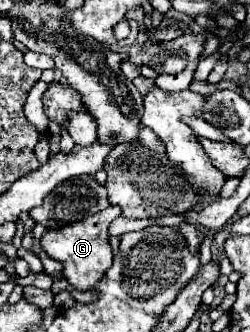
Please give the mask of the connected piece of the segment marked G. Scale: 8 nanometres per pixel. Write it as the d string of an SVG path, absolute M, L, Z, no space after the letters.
M108 206L106 210L86 216L78 222L66 224L62 228L54 228L48 230L42 238L40 244L46 250L46 254L58 262L62 262L64 266L64 278L76 286L78 290L90 290L94 286L94 282L98 282L98 278L102 278L102 274L110 268L112 262L112 248L108 244L108 226L114 218L120 216L122 210L118 210L118 206Z

